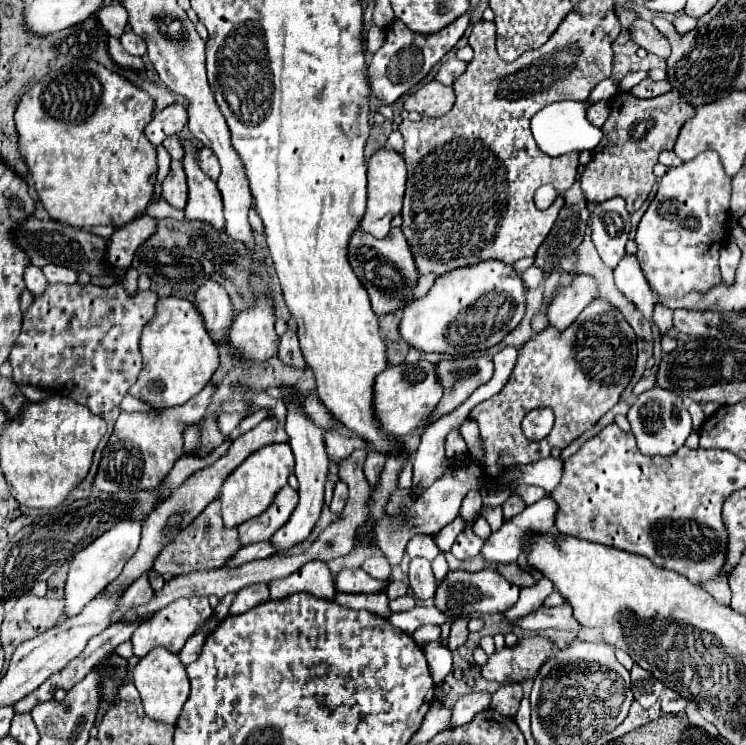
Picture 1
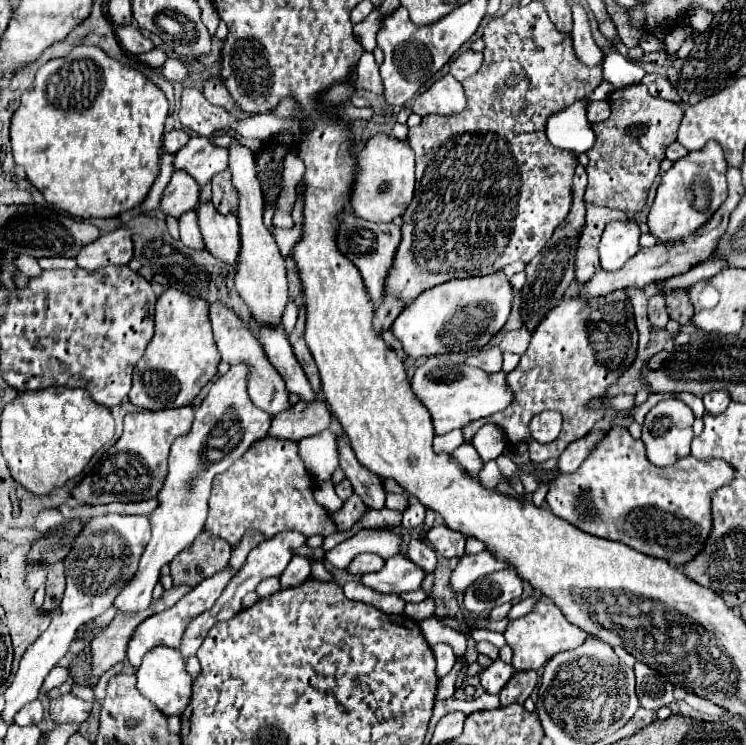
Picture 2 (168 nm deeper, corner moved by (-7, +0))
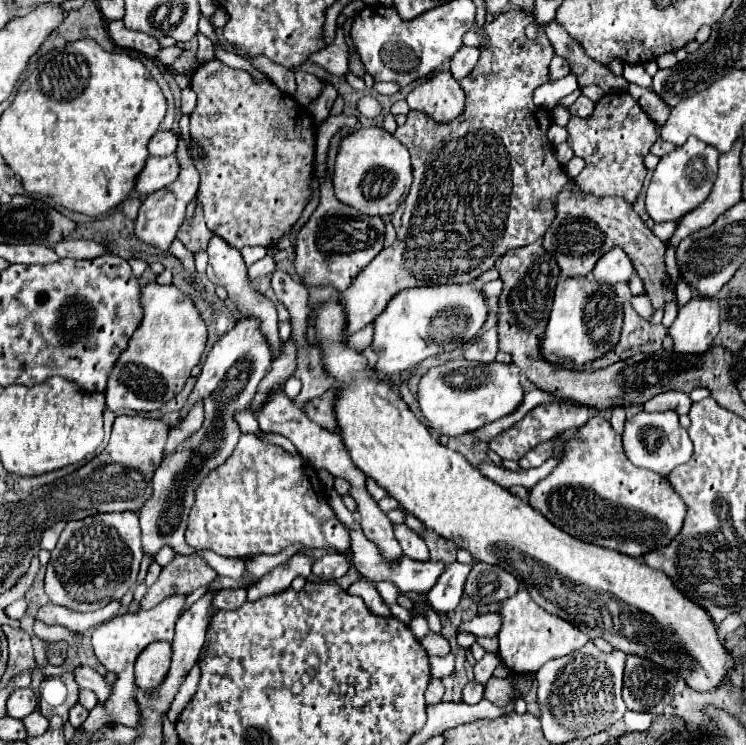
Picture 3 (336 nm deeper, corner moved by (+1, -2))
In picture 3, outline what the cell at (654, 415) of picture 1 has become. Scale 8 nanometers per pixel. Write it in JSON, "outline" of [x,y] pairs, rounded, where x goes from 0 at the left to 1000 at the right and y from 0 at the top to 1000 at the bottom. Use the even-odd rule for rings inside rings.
{"outline":[[[903,550],[871,553],[871,556],[858,553],[850,561],[839,564],[834,593],[836,593],[836,607],[847,623],[882,634],[885,639],[895,639],[909,623],[922,620],[928,612],[928,593],[922,588],[922,580],[912,572],[909,556]]]}

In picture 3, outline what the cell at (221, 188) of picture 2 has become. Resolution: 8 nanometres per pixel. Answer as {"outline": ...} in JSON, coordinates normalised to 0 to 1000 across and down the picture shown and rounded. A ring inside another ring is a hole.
{"outline":[[[282,81],[282,83],[268,86],[257,102],[260,105],[255,105],[255,118],[265,126],[265,140],[263,140],[263,145],[255,156],[255,177],[276,201],[276,212],[265,215],[260,220],[263,228],[268,231],[265,268],[271,271],[271,279],[273,279],[276,303],[319,336],[324,330],[367,330],[378,314],[389,311],[391,301],[402,293],[402,287],[405,287],[405,282],[408,282],[408,277],[416,266],[416,250],[413,247],[416,247],[416,239],[418,239],[418,223],[416,220],[418,220],[418,212],[421,212],[421,172],[424,172],[424,166],[421,166],[416,150],[410,150],[408,142],[402,142],[391,129],[375,123],[365,110],[354,110],[354,113],[340,110],[332,97],[308,91],[295,81]]]}

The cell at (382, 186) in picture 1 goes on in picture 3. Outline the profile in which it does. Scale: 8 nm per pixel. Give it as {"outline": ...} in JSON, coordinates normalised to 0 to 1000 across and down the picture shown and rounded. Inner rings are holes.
{"outline":[[[485,172],[456,191],[450,226],[448,226],[448,258],[458,274],[488,285],[491,290],[523,290],[542,271],[542,263],[552,247],[550,207],[542,193],[536,193],[515,172]]]}

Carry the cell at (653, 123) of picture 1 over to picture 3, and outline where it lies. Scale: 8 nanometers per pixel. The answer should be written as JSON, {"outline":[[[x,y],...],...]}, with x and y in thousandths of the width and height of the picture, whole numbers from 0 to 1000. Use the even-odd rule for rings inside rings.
{"outline":[[[818,123],[799,137],[796,153],[791,158],[777,161],[767,156],[759,166],[759,174],[764,180],[764,199],[786,217],[783,228],[769,239],[775,252],[783,260],[802,266],[823,263],[836,266],[842,274],[850,274],[866,239],[863,209],[871,204],[885,177],[879,166],[869,161],[869,153],[858,148],[858,140],[842,129],[842,123]]]}

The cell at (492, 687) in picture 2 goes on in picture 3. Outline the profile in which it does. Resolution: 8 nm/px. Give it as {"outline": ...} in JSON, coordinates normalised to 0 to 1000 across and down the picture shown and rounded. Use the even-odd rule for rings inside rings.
{"outline":[[[627,915],[619,929],[619,942],[625,945],[641,945],[649,937],[649,918],[643,915]]]}

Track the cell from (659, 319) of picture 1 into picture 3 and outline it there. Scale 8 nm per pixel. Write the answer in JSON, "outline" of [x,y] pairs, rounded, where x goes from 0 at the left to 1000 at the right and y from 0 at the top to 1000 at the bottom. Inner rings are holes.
{"outline":[[[866,395],[850,397],[850,400],[847,400],[847,411],[850,411],[850,416],[853,416],[863,430],[871,430],[874,421],[877,421],[877,413],[874,413],[874,408],[871,408],[871,403],[869,403]]]}

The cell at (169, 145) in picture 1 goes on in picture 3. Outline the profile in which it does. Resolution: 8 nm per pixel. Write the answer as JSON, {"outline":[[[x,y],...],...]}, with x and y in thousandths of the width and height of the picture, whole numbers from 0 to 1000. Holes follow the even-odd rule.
{"outline":[[[214,174],[204,183],[201,193],[198,193],[198,204],[201,209],[225,209],[236,204],[236,193],[239,193],[239,183],[228,174]]]}

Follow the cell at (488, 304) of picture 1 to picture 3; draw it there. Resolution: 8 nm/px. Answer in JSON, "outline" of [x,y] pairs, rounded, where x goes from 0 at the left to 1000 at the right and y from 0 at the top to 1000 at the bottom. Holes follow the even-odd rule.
{"outline":[[[598,381],[576,387],[547,387],[534,392],[520,413],[499,432],[499,467],[507,475],[504,497],[523,505],[555,494],[568,481],[606,472],[630,459],[654,427],[654,400],[643,381]]]}

